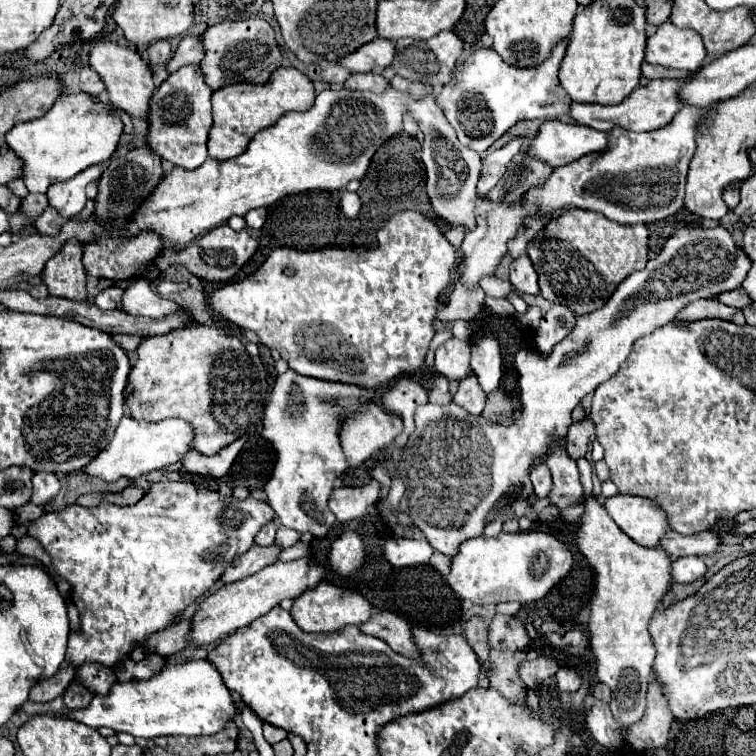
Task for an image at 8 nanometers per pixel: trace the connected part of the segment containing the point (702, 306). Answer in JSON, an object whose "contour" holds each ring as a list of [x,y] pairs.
{"contour":[[[702,299],[702,301],[694,301],[690,305],[686,305],[678,315],[678,321],[698,321],[698,319],[724,319],[724,321],[732,321],[736,325],[746,325],[746,319],[742,317],[740,309],[722,305],[714,299]]]}

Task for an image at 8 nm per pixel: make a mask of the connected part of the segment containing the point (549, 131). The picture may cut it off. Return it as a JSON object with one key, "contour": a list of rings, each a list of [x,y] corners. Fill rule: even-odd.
{"contour":[[[546,121],[540,127],[538,137],[530,143],[528,153],[542,157],[552,167],[568,165],[582,155],[604,151],[608,145],[608,135],[592,127],[582,127],[576,123]]]}

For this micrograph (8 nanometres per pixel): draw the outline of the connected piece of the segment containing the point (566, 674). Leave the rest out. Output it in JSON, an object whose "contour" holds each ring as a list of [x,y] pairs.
{"contour":[[[560,669],[558,673],[556,673],[556,689],[560,691],[560,693],[576,693],[578,689],[580,689],[580,685],[582,685],[582,681],[580,681],[580,677],[576,675],[576,671],[574,669]]]}

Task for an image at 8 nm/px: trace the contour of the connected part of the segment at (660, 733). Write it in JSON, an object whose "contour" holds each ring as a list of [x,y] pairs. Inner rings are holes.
{"contour":[[[654,679],[648,687],[644,717],[634,725],[624,727],[622,735],[638,751],[658,749],[668,743],[672,719],[674,717],[670,717],[670,709],[666,709],[666,697],[662,697],[662,685],[658,685],[658,681]]]}

